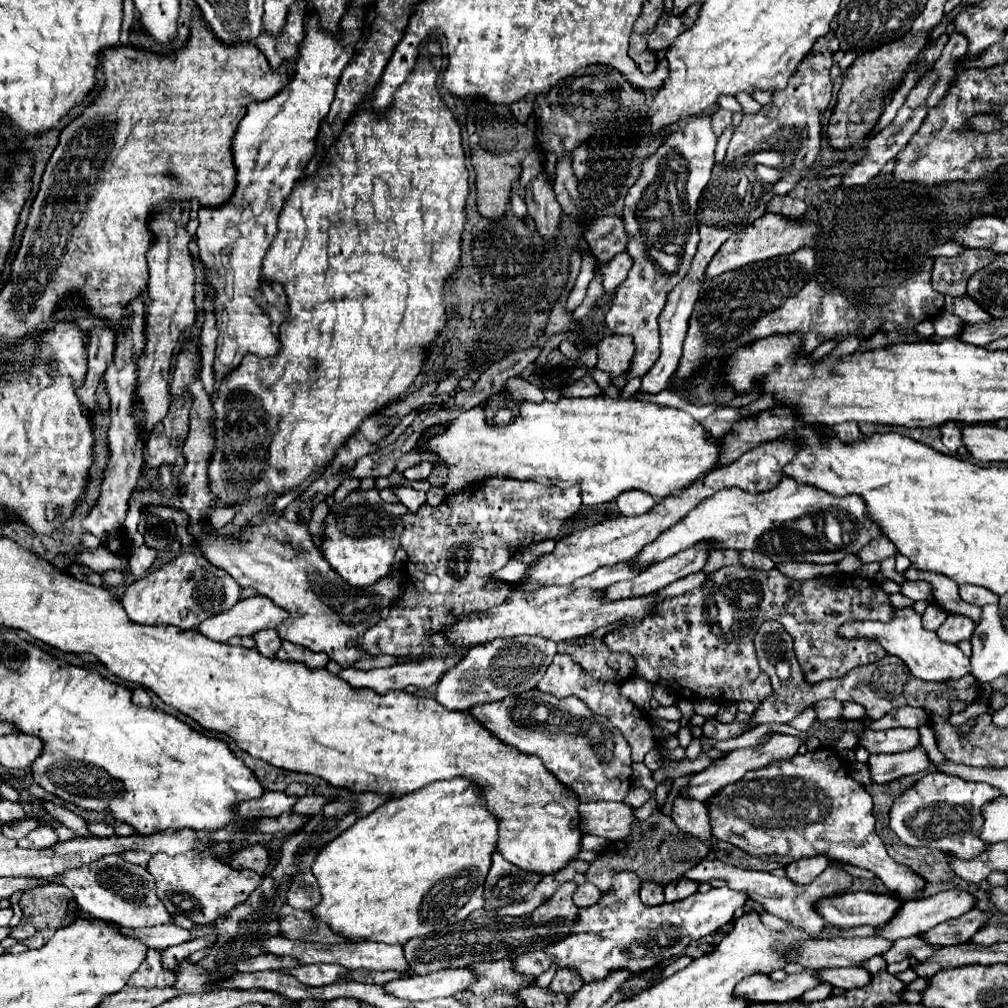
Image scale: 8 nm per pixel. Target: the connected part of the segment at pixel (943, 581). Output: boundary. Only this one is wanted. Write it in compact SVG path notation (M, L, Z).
M910 565L910 569L904 571L904 577L906 579L912 579L912 581L928 581L930 587L932 587L932 597L934 601L948 613L956 613L956 615L964 615L964 617L970 617L974 623L980 623L982 619L982 609L976 607L976 605L964 605L964 601L960 601L960 595L958 595L958 585L940 575L940 573L930 573L930 571L920 571L916 569L914 565Z

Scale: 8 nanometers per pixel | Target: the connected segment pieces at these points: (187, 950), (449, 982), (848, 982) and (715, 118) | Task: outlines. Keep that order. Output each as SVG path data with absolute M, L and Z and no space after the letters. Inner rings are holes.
M186 941L186 943L182 943L182 945L174 945L174 947L164 949L164 951L162 951L162 965L164 965L164 969L176 973L178 963L180 963L182 959L188 959L192 951L196 951L196 949L190 945L190 941Z
M444 969L434 971L424 977L402 977L396 981L384 983L384 991L408 999L408 1001L430 1001L438 997L454 995L456 991L468 987L476 977L470 969Z
M852 967L818 969L816 975L818 975L820 983L830 983L832 987L840 987L840 989L854 989L860 985L868 985L868 981L870 981L870 973L862 967L856 967L856 969L852 969Z
M718 109L718 111L712 115L712 129L714 129L716 135L720 135L730 123L732 123L732 113L726 111L726 109Z

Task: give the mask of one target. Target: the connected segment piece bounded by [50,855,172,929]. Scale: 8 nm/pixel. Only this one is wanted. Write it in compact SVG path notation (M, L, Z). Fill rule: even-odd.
M108 855L100 857L100 861L76 869L64 869L62 873L50 877L50 881L68 887L80 909L96 919L112 921L130 929L172 923L170 913L154 893L156 885L152 881L152 875L144 867L124 861L120 855Z

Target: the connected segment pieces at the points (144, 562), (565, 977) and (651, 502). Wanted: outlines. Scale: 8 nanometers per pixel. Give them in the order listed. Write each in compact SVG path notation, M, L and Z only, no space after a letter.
M140 545L132 551L132 557L128 559L128 571L134 579L140 579L146 575L150 565L156 559L156 549L150 549L148 545Z
M562 969L562 971L556 971L556 975L554 975L554 979L552 979L552 983L550 983L548 989L552 993L564 993L566 997L570 997L580 987L582 987L580 985L580 977L576 977L574 973L568 973L566 969Z
M630 489L626 493L620 493L620 497L616 497L616 505L622 515L632 517L632 515L648 513L656 505L656 499L644 491Z

